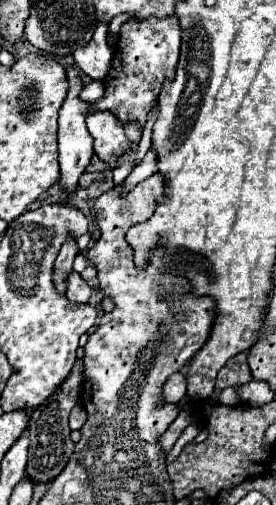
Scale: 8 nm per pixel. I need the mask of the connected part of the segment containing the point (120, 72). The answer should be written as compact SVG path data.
M175 16L165 18L147 18L143 22L127 20L119 30L119 42L115 46L113 62L107 72L105 94L87 106L87 112L111 112L119 124L135 122L143 132L149 112L157 106L159 94L165 80L175 78L175 66L179 60L181 30Z

